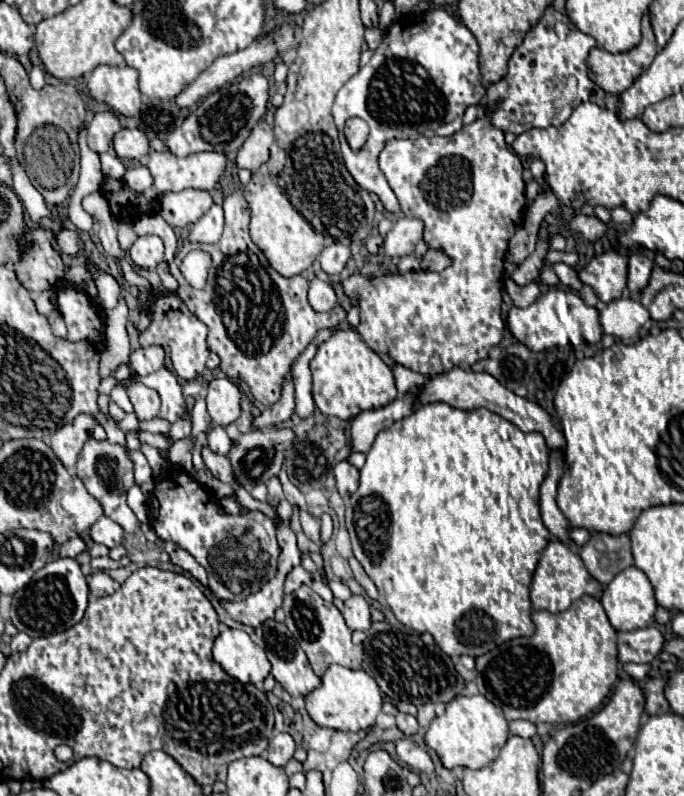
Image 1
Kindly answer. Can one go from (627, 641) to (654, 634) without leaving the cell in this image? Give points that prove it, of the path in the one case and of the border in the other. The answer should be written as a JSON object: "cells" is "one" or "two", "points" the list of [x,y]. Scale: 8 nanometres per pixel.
{"cells":"one","points":[[641,635]]}

